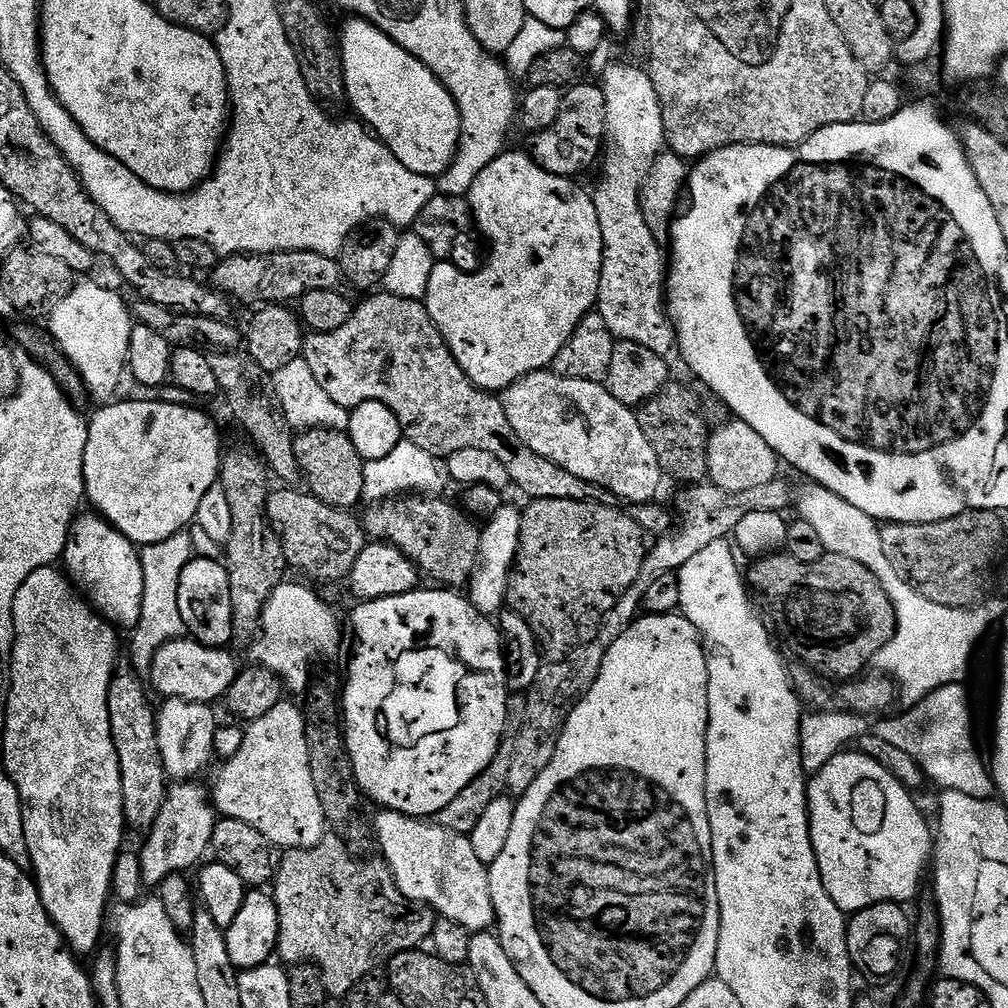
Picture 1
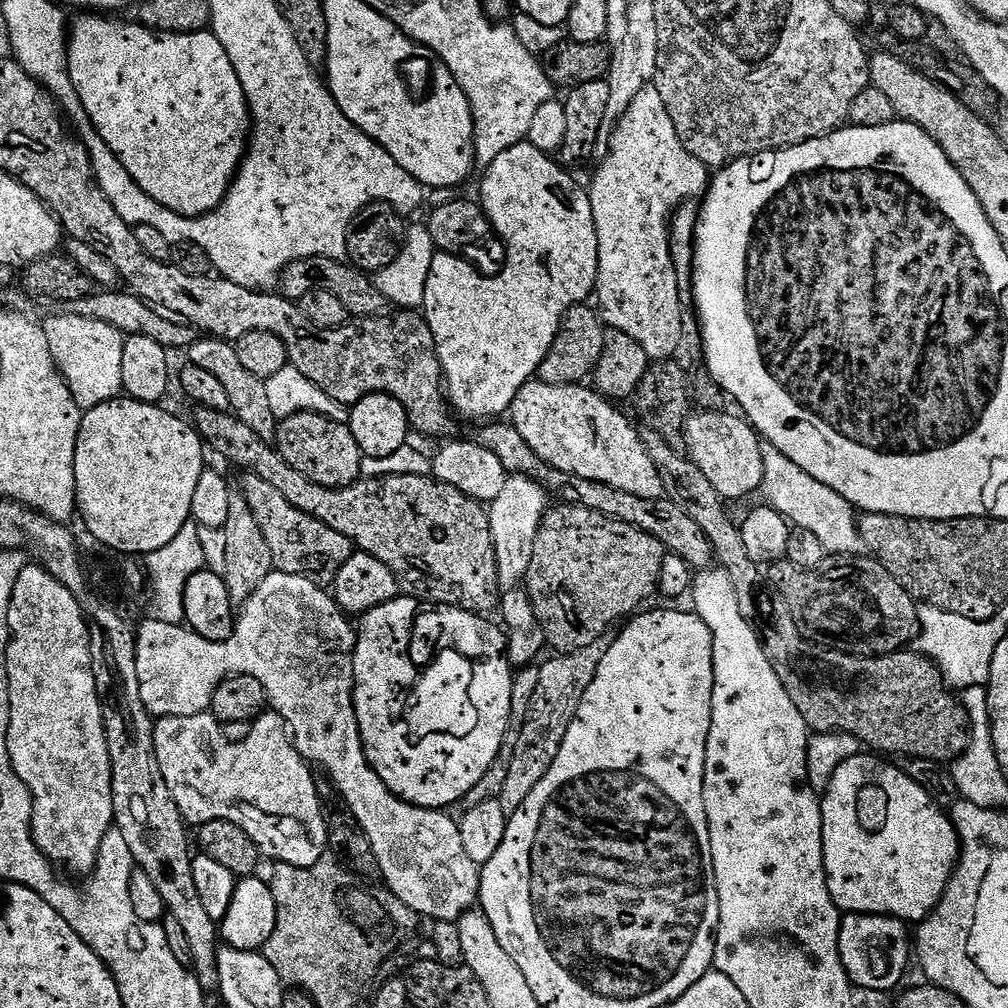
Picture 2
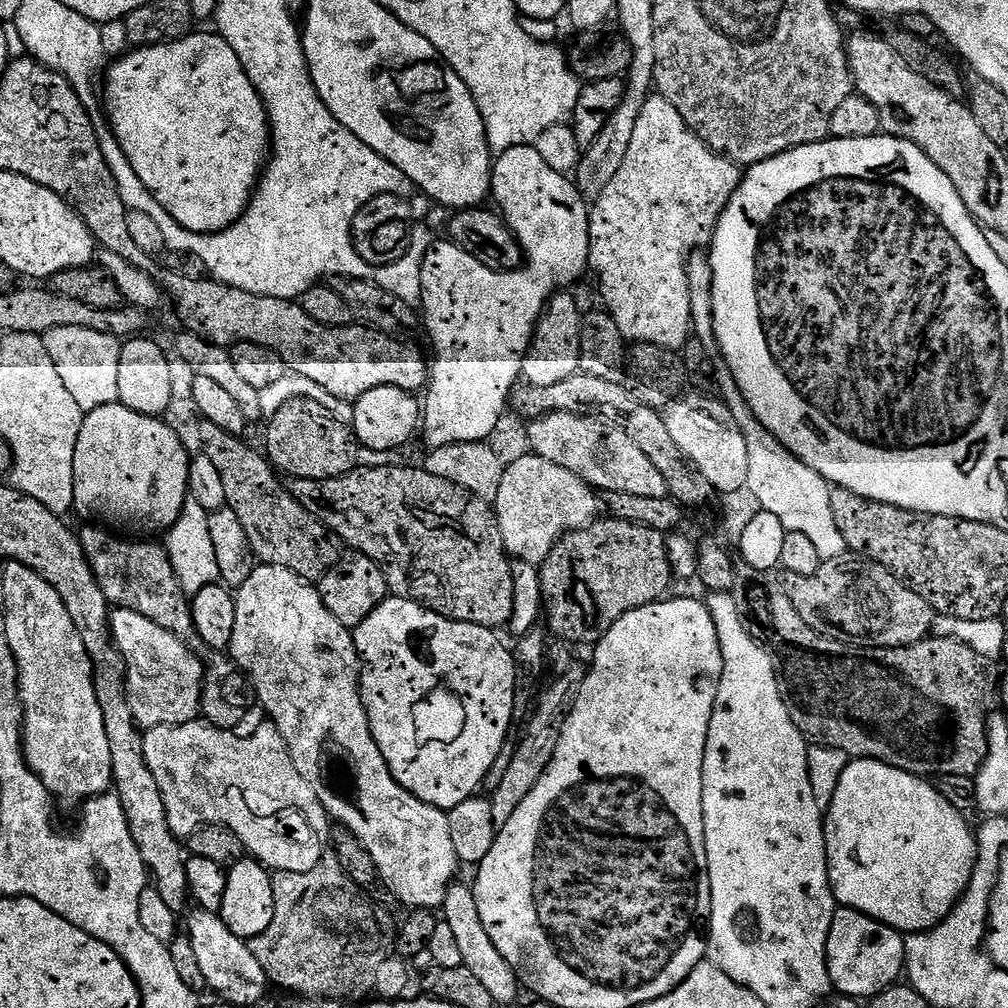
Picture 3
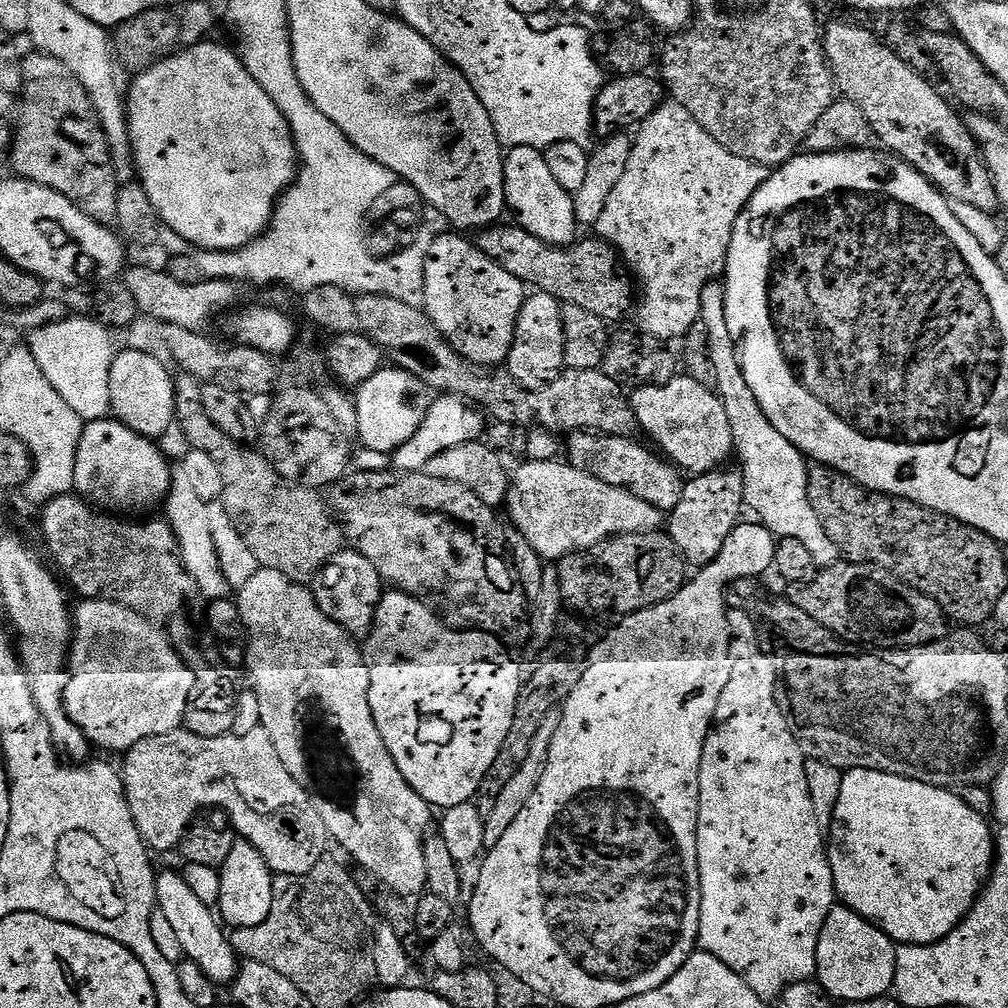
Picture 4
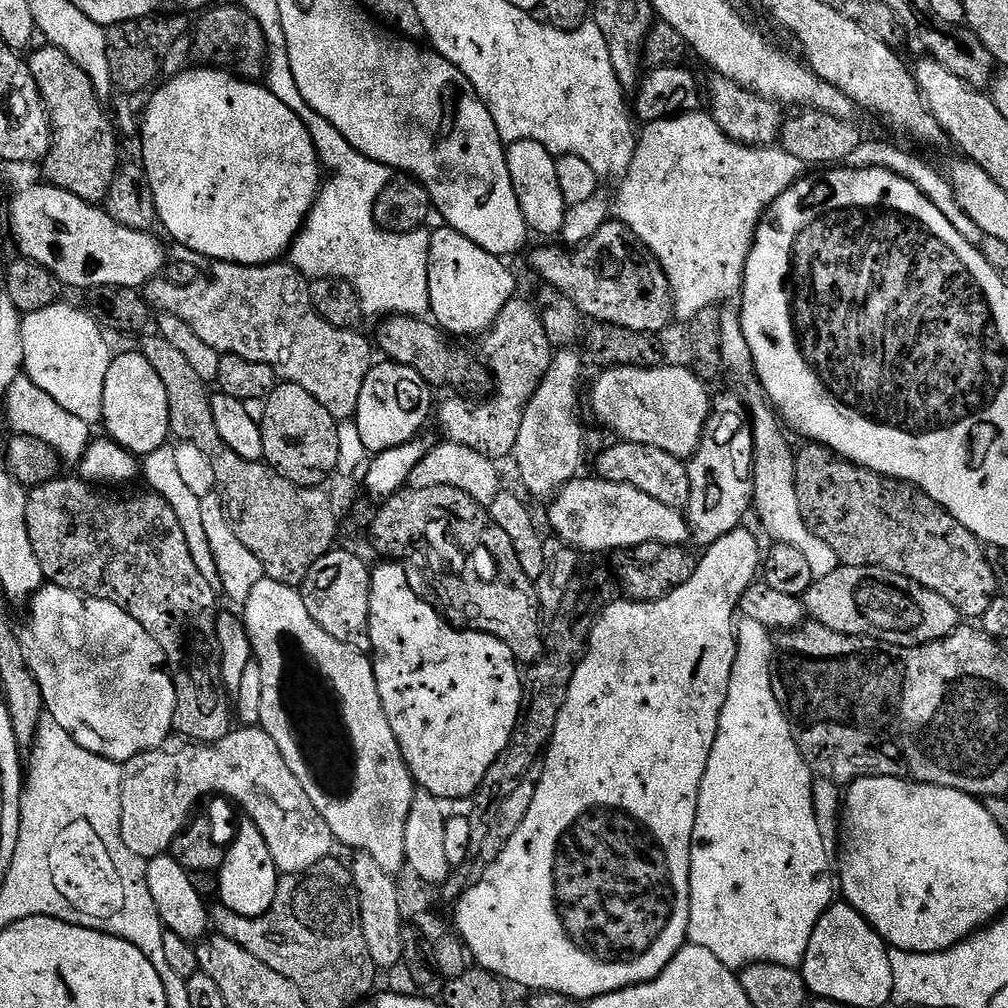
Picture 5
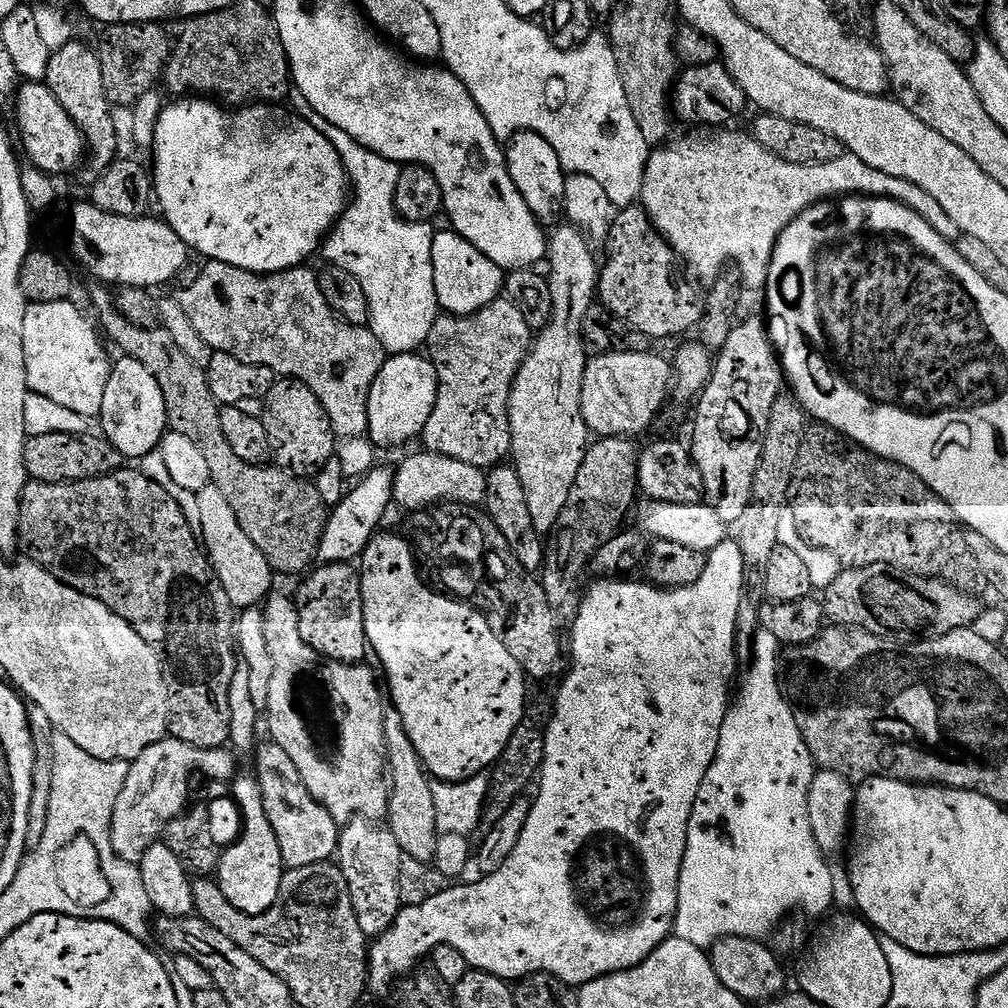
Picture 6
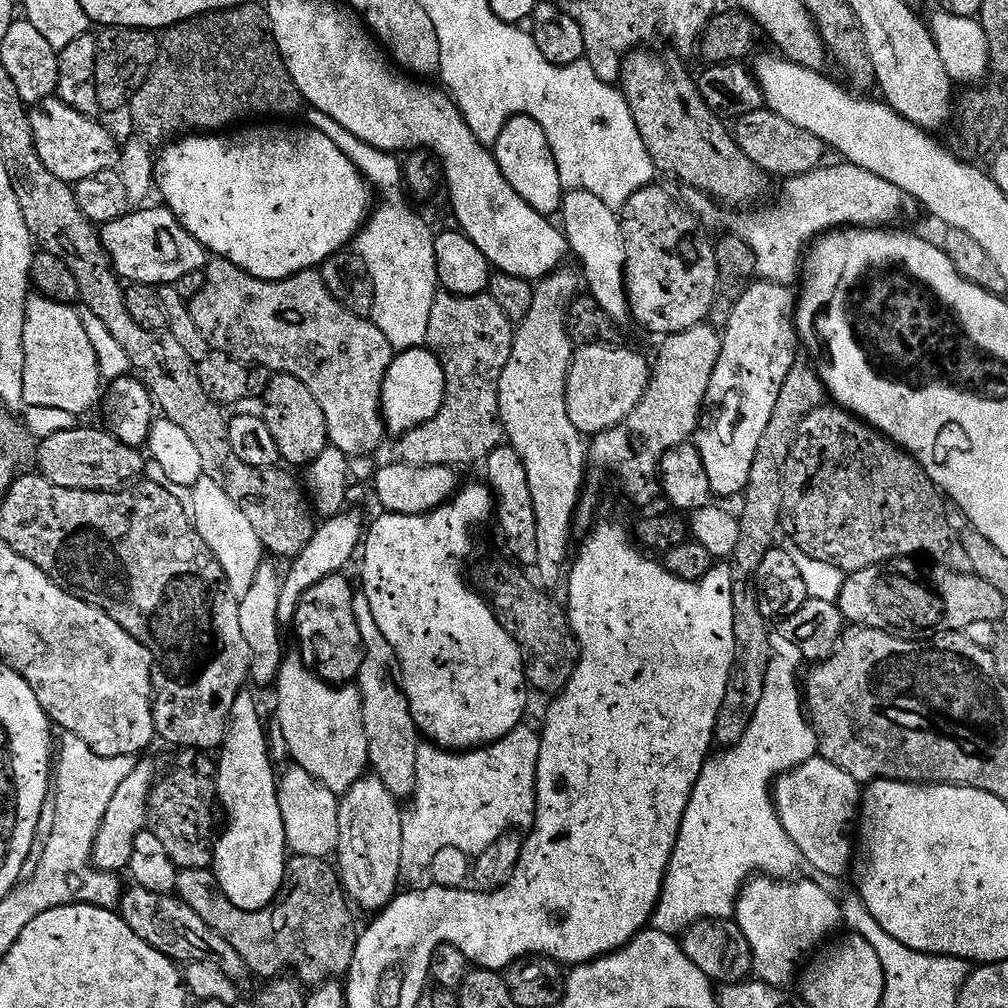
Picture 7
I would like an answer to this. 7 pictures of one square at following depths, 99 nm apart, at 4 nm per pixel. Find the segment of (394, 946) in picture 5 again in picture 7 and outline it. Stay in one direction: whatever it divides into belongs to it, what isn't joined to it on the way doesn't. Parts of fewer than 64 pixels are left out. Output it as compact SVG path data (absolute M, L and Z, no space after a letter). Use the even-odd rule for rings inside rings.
M366 774L348 792L339 797L340 813L338 814L338 846L334 853L338 865L340 882L344 886L344 894L357 909L365 908L371 914L379 913L391 900L398 895L400 872L402 873L402 826L404 812L399 808L397 797L382 786L375 774Z

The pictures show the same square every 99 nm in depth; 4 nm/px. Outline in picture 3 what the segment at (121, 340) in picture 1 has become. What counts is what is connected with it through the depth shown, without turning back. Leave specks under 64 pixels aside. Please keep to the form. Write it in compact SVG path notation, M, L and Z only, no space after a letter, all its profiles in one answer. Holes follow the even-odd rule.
M62 326L58 330L45 332L42 339L66 390L70 390L74 402L78 402L85 414L98 406L119 401L118 362L121 341L110 334L98 334L98 330L82 330L82 326Z

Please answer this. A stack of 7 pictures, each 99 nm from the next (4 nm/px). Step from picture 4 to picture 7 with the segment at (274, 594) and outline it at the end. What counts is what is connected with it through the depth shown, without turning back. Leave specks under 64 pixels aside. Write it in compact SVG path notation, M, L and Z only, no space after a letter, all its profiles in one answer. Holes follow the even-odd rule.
M299 654L285 655L280 671L276 676L275 723L280 724L283 737L288 747L288 755L294 761L295 767L306 770L315 780L320 780L326 790L343 794L354 786L369 771L368 751L366 750L366 730L362 726L362 698L359 687L333 686L325 680L319 680L308 671L303 658Z

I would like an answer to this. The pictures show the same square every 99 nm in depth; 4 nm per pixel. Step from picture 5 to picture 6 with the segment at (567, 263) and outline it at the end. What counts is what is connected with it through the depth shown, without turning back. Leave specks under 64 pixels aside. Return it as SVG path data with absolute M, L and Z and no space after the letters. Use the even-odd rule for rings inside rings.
M643 207L619 209L610 221L608 238L603 241L602 248L604 258L602 254L602 267L598 272L598 300L616 319L635 331L643 332L645 337L653 341L680 336L691 328L693 331L699 325L700 315L704 309L701 293L699 291L696 293L697 285L687 275L676 277L676 264L678 268L676 252L664 241L660 231L652 225Z

